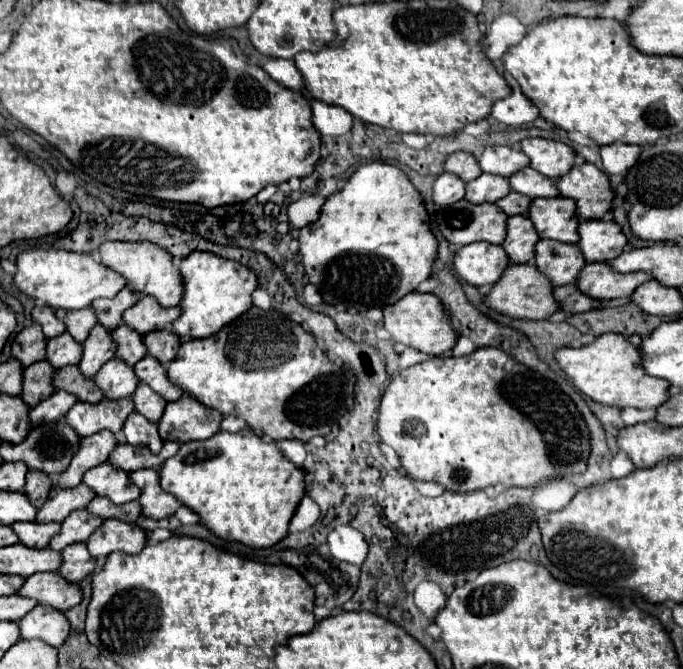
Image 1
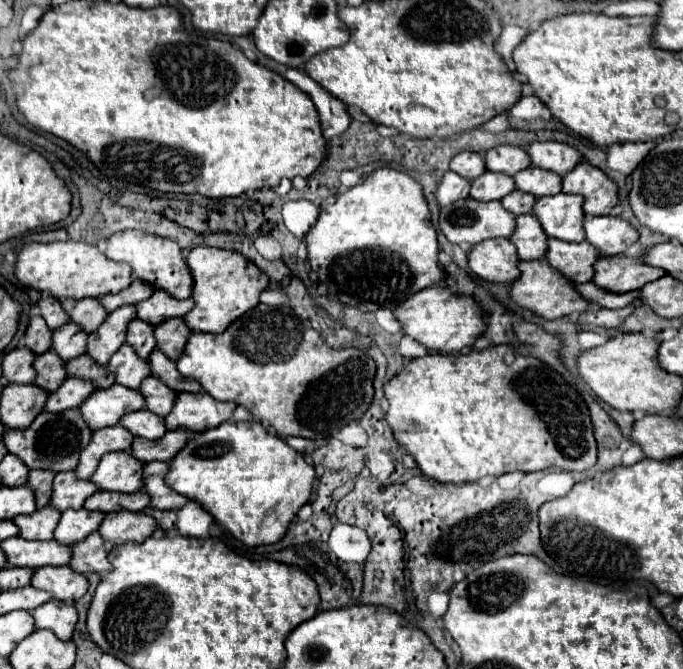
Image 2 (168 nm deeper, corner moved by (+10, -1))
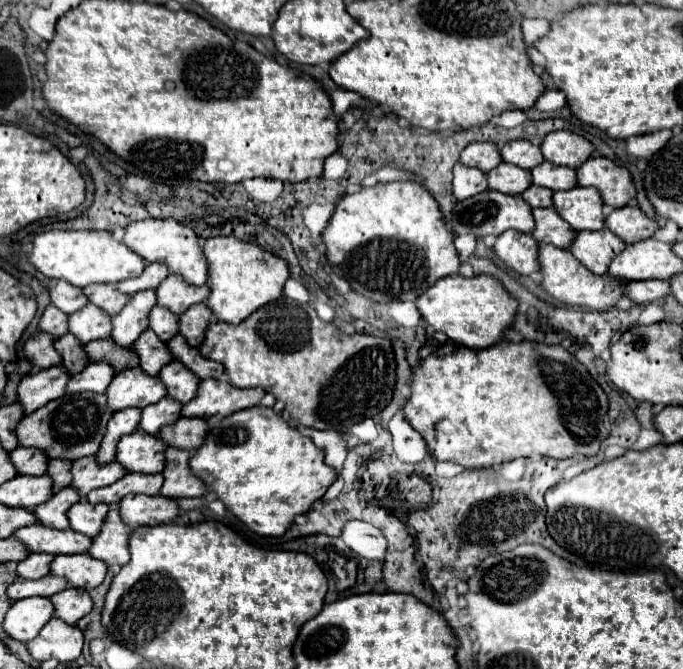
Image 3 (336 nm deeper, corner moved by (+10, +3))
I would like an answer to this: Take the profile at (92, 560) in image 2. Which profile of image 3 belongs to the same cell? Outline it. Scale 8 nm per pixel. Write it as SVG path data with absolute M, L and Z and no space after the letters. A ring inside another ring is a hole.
M112 505L100 533L92 537L92 547L86 553L108 565L116 565L116 563L126 565L130 561L128 549L126 549L128 533L130 529L120 521L118 505Z

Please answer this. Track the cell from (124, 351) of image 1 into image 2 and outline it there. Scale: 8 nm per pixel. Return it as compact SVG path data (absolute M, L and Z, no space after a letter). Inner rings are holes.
M134 319L128 327L128 345L132 345L140 357L148 357L148 353L154 351L156 347L156 337L154 337L154 325L148 325L146 321Z

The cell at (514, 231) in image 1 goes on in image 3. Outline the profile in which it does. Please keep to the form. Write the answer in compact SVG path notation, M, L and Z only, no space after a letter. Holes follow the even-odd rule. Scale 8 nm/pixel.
M550 207L550 209L534 209L532 211L534 215L534 231L532 231L532 237L536 239L538 245L546 245L546 243L552 243L554 247L562 247L566 249L570 243L572 243L572 229L568 229L568 225L564 225L560 221L560 217L556 217L556 211Z

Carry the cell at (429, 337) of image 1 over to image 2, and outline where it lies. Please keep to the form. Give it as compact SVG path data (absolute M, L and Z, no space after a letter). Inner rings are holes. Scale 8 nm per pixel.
M426 287L406 299L400 307L396 307L394 315L402 323L402 331L412 335L418 343L426 345L428 351L436 353L452 353L464 351L474 345L474 341L484 333L484 321L480 321L480 305L472 301L472 297L456 297L446 287Z

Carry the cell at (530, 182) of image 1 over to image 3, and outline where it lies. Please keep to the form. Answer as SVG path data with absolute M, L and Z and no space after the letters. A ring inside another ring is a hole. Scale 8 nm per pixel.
M540 163L530 169L532 183L538 187L546 187L552 191L566 191L576 187L576 171L570 167L560 167L554 163Z

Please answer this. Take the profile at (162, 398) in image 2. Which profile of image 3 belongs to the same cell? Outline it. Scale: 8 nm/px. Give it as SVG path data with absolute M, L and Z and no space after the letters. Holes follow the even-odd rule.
M170 361L168 365L164 365L158 373L158 379L166 387L166 397L182 405L196 395L196 385L200 383L196 381L196 377L192 377L192 373L188 373L188 369L184 369L182 365L176 365L176 361Z

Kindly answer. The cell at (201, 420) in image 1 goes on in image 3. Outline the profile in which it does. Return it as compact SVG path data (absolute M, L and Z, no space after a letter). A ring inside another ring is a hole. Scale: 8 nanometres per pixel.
M200 381L196 397L182 407L182 417L228 417L240 409L254 407L264 389L236 389L226 381Z

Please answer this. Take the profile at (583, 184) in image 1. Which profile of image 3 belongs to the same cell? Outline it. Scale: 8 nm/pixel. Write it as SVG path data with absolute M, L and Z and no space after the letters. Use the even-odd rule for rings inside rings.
M606 157L588 159L576 169L576 179L580 187L596 187L602 201L610 207L624 207L636 195L628 169Z

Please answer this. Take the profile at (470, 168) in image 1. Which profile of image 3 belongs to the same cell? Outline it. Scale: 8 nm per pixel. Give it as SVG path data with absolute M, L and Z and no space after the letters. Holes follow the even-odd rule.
M490 141L486 143L470 143L462 153L460 153L460 163L466 167L476 167L484 173L494 169L496 165L502 163L502 157L498 153L498 147Z

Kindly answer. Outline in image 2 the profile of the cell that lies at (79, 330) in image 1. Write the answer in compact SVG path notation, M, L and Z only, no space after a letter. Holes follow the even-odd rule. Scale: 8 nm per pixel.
M86 297L84 301L62 301L62 307L72 317L72 321L88 333L96 331L108 317L108 311L94 297Z

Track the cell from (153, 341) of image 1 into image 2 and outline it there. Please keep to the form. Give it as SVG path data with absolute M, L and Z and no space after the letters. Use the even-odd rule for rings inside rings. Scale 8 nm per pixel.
M168 319L156 327L158 349L164 351L172 361L178 361L180 353L184 353L184 345L188 343L190 333L192 331L184 325L184 319Z

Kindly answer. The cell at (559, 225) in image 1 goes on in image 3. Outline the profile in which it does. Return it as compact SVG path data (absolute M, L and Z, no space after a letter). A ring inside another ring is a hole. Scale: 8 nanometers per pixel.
M574 187L570 191L556 191L552 195L556 213L574 231L598 231L604 227L604 203L598 189Z

